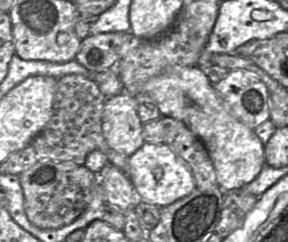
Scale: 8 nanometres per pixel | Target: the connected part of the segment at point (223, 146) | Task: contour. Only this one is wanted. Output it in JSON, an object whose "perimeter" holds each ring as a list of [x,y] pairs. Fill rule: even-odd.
{"perimeter":[[[173,66],[163,73],[149,78],[140,93],[150,96],[160,110],[161,116],[183,122],[205,145],[213,162],[219,187],[224,191],[239,189],[252,182],[265,165],[264,144],[255,131],[236,119],[217,94],[213,84],[198,66]]]}

